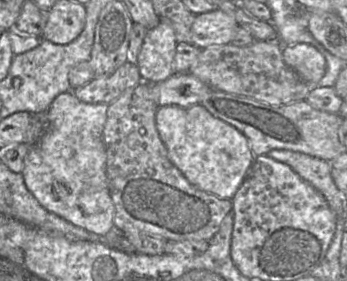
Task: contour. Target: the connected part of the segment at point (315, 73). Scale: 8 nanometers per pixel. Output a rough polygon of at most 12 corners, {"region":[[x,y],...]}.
{"region":[[310,44],[282,46],[284,62],[310,86],[325,57]]}

